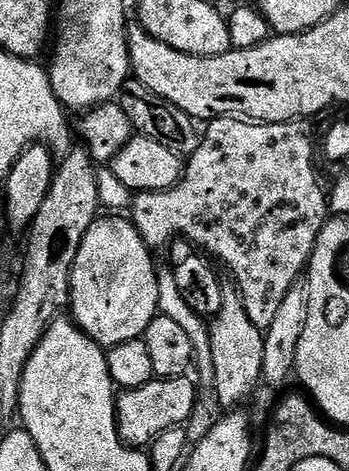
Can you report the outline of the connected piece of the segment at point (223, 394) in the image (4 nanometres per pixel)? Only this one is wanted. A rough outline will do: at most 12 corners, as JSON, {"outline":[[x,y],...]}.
{"outline":[[235,283],[211,317],[210,379],[224,410],[262,384],[264,332]]}

